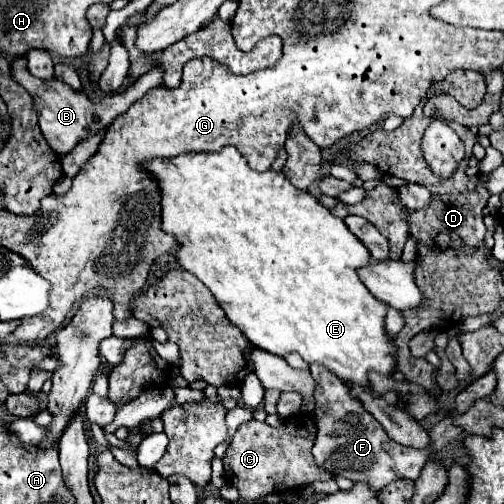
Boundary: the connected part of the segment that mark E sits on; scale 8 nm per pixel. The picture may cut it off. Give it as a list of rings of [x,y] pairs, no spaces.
[[[225,146],[223,152],[217,154],[181,154],[177,158],[157,158],[155,162],[145,164],[145,168],[161,182],[161,200],[163,200],[163,230],[169,234],[175,234],[177,240],[181,242],[181,248],[177,252],[177,260],[179,264],[189,270],[191,274],[195,274],[215,296],[217,304],[225,310],[225,316],[239,326],[239,330],[247,336],[247,340],[251,344],[255,344],[257,348],[275,354],[275,356],[287,356],[291,352],[297,352],[307,364],[323,364],[325,368],[329,368],[339,380],[343,382],[351,382],[355,388],[361,390],[369,390],[369,372],[381,372],[381,374],[393,374],[395,366],[397,366],[397,344],[395,340],[387,334],[385,330],[385,316],[389,310],[389,304],[379,302],[367,288],[365,284],[359,280],[357,270],[361,266],[367,266],[373,258],[367,250],[367,246],[363,246],[361,240],[355,238],[355,234],[349,232],[347,224],[337,218],[329,208],[325,208],[323,204],[319,204],[319,200],[315,196],[311,196],[309,192],[301,192],[297,190],[281,172],[275,170],[267,170],[267,172],[255,172],[247,166],[247,160],[241,156],[241,152],[233,146]]]

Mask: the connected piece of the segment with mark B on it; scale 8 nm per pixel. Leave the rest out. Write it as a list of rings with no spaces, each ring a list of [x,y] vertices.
[[[17,58],[11,64],[13,70],[13,80],[19,82],[35,100],[35,108],[37,108],[37,116],[39,116],[39,128],[45,136],[45,140],[49,142],[51,150],[55,150],[59,156],[65,156],[67,152],[71,152],[81,140],[87,140],[91,136],[97,134],[97,130],[103,130],[105,126],[109,126],[109,122],[113,118],[117,118],[119,114],[127,112],[129,106],[139,100],[147,90],[157,88],[161,84],[161,68],[155,68],[153,72],[143,74],[137,82],[133,82],[125,92],[113,94],[103,98],[101,102],[93,102],[87,98],[87,94],[83,92],[75,92],[69,90],[69,86],[65,86],[65,82],[57,82],[57,80],[39,80],[35,76],[29,74],[27,70],[27,60],[25,58]]]

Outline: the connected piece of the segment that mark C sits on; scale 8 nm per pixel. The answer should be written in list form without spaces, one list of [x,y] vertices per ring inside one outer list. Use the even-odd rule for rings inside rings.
[[[299,412],[299,414],[283,420],[283,424],[279,428],[271,428],[269,424],[257,422],[257,420],[251,420],[251,422],[241,424],[237,428],[237,432],[235,432],[229,448],[227,448],[225,458],[223,458],[225,480],[231,482],[239,490],[239,496],[245,502],[255,502],[255,500],[259,500],[259,498],[263,498],[267,494],[275,494],[275,492],[299,490],[301,486],[305,486],[309,482],[331,480],[333,476],[327,470],[321,470],[319,466],[315,466],[315,462],[313,462],[311,448],[313,448],[313,442],[315,442],[315,434],[317,434],[317,428],[315,428],[313,416],[307,414],[307,412]]]

